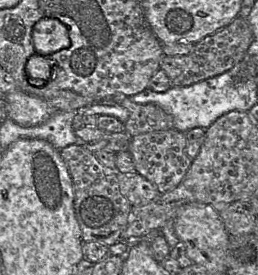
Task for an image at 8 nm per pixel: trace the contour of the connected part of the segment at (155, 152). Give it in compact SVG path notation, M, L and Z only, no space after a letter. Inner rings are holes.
M174 128L134 136L131 138L128 151L132 155L135 171L151 182L160 194L179 185L192 163L187 154L185 133Z

